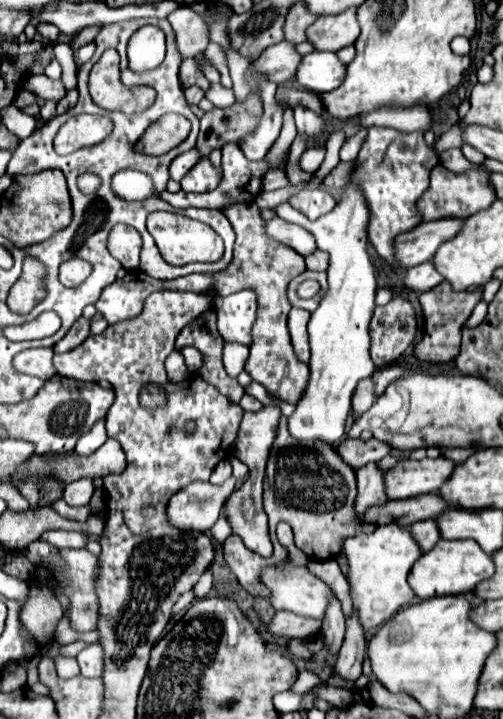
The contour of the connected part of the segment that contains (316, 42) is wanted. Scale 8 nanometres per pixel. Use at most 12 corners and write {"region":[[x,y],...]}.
{"region":[[356,9],[320,17],[306,29],[314,49],[334,53],[352,45]]}

